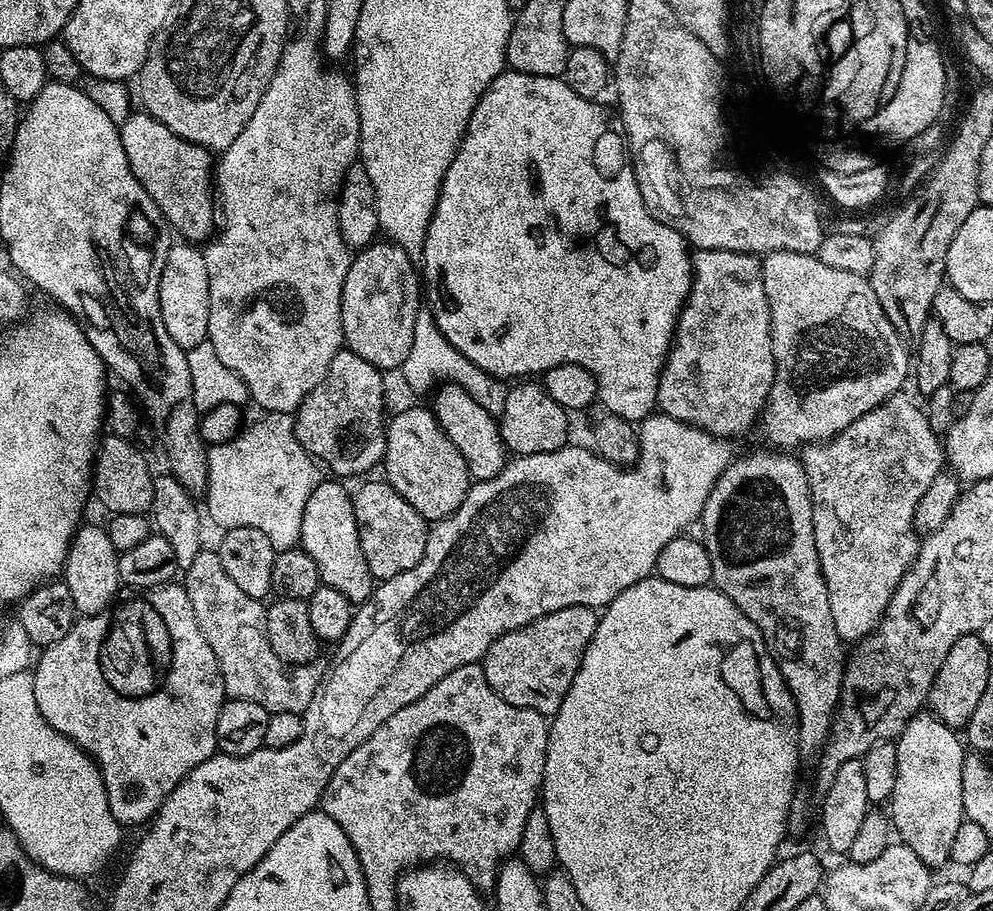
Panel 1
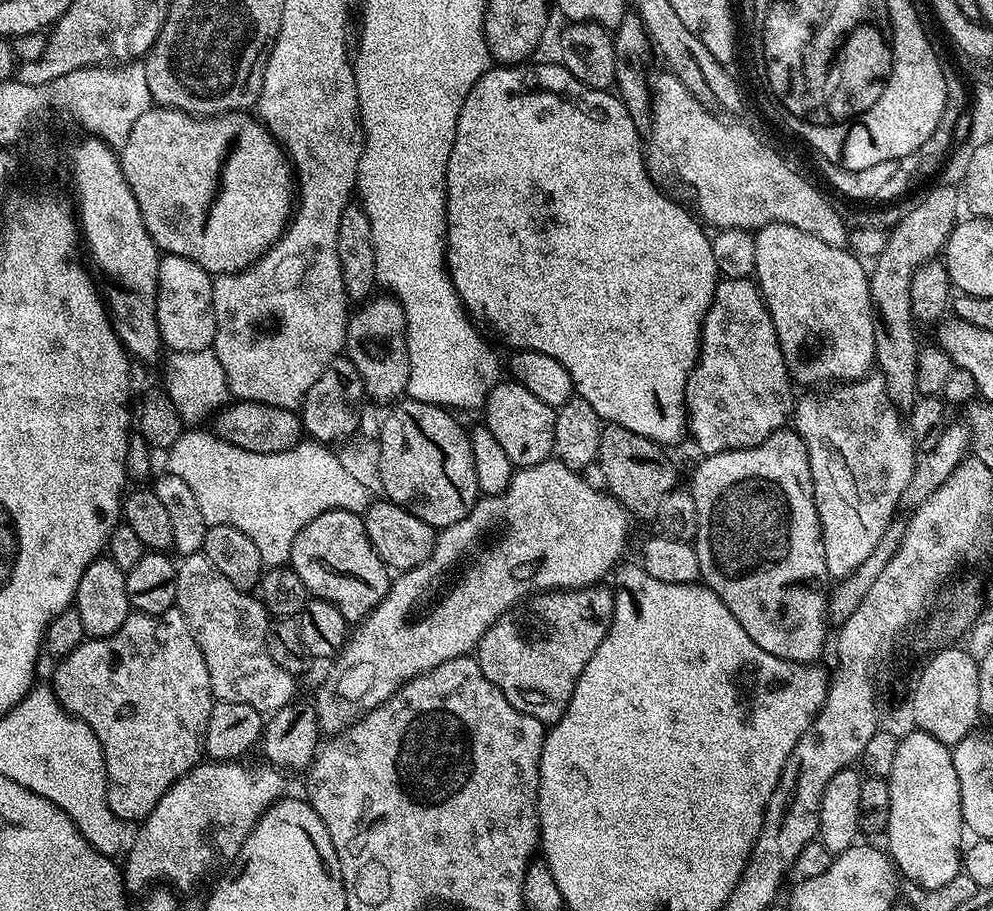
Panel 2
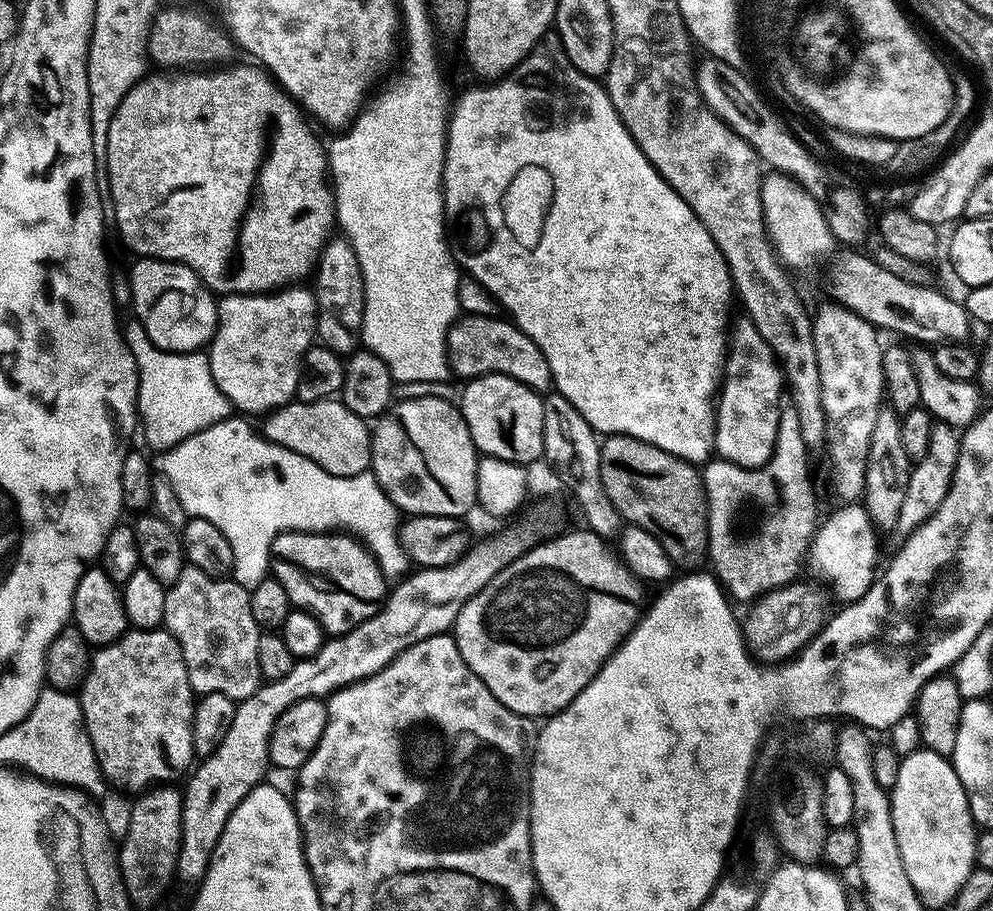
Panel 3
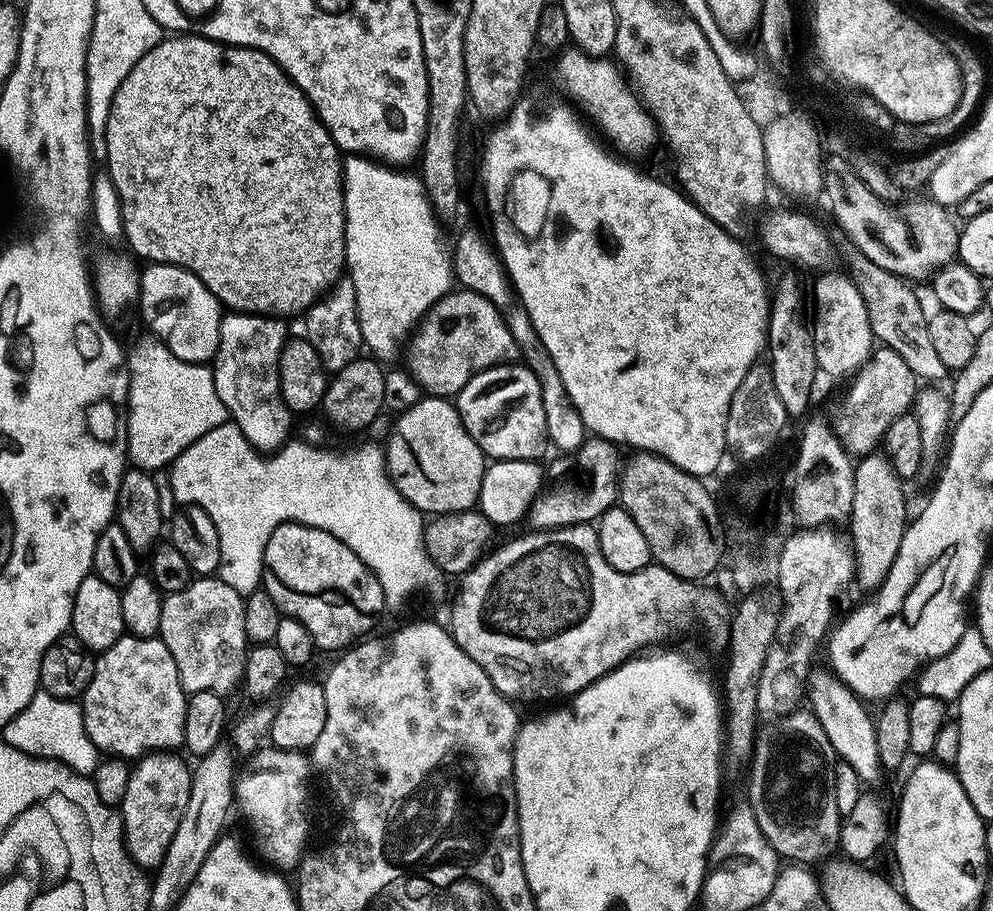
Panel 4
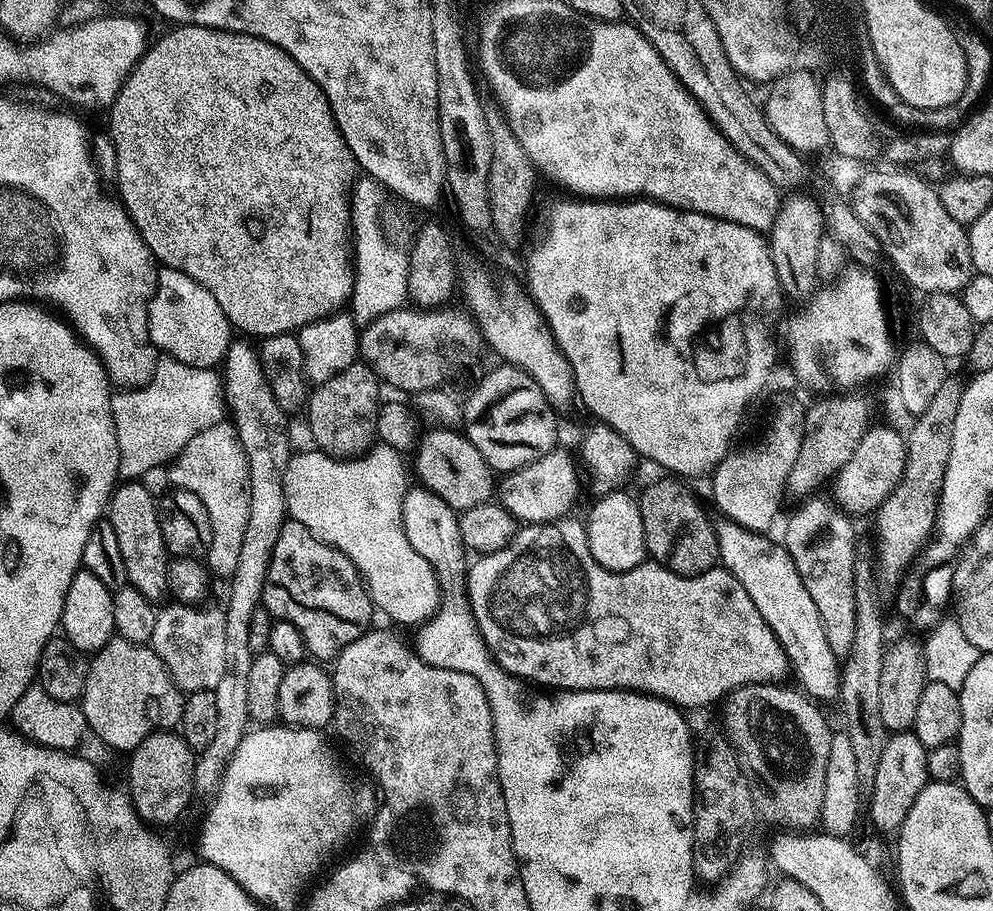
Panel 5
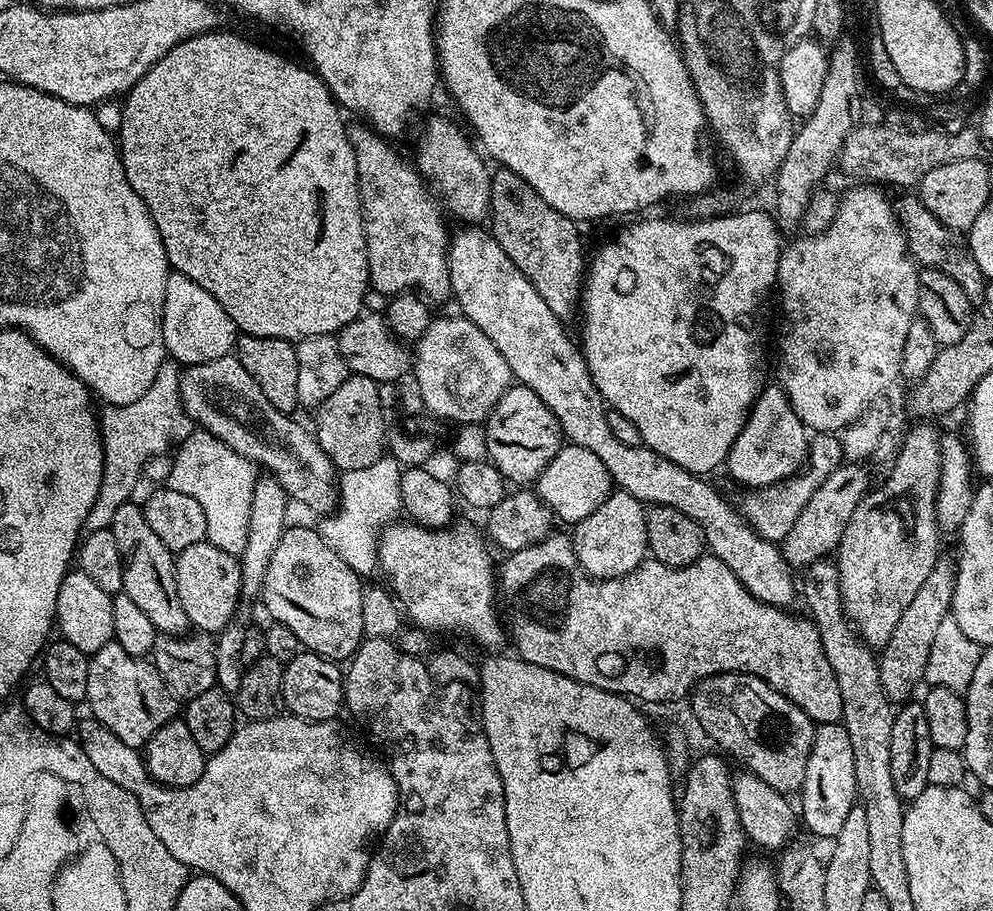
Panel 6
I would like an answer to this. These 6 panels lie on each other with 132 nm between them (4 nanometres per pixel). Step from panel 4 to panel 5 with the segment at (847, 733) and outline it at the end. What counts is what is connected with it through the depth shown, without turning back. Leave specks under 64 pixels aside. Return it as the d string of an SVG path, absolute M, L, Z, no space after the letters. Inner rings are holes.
M725 518L716 524L716 537L719 563L732 572L742 586L746 586L746 594L750 594L754 606L758 606L758 614L762 614L770 630L774 630L788 655L794 676L796 672L795 683L813 701L837 699L840 696L841 661L834 650L830 650L830 642L826 642L826 630L822 630L818 606L814 606L814 598L810 598L798 574L798 566L794 566L794 558L790 558L783 543L776 541L775 544L771 535L751 532Z

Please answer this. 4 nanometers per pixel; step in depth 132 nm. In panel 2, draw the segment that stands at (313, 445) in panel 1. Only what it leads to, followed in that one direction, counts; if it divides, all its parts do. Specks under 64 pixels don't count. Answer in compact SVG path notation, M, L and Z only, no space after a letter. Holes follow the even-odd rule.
M347 355L336 356L326 366L326 370L318 374L318 382L310 386L310 390L304 395L304 403L299 405L298 415L303 431L313 441L325 446L335 445L335 440L347 441L357 433L360 405L365 400L364 383L362 374L358 374L358 366L354 366L354 362L350 362Z

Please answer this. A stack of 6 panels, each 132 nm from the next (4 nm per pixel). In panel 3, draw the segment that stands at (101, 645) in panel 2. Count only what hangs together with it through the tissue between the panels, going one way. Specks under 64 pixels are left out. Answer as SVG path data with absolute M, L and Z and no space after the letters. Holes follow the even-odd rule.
M163 627L129 630L113 644L97 647L91 653L88 672L78 689L78 699L82 706L84 725L94 746L94 754L98 758L104 779L113 789L121 788L124 792L140 794L153 786L176 782L180 775L183 777L193 767L194 693L182 650Z

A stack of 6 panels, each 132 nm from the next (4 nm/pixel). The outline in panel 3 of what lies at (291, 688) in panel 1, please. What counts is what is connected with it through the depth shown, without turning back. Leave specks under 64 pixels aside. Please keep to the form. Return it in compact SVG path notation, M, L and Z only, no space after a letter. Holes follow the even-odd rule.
M186 566L166 594L163 627L178 642L193 693L226 694L237 702L260 689L258 638L261 628L250 614L249 589L231 578L211 576Z

